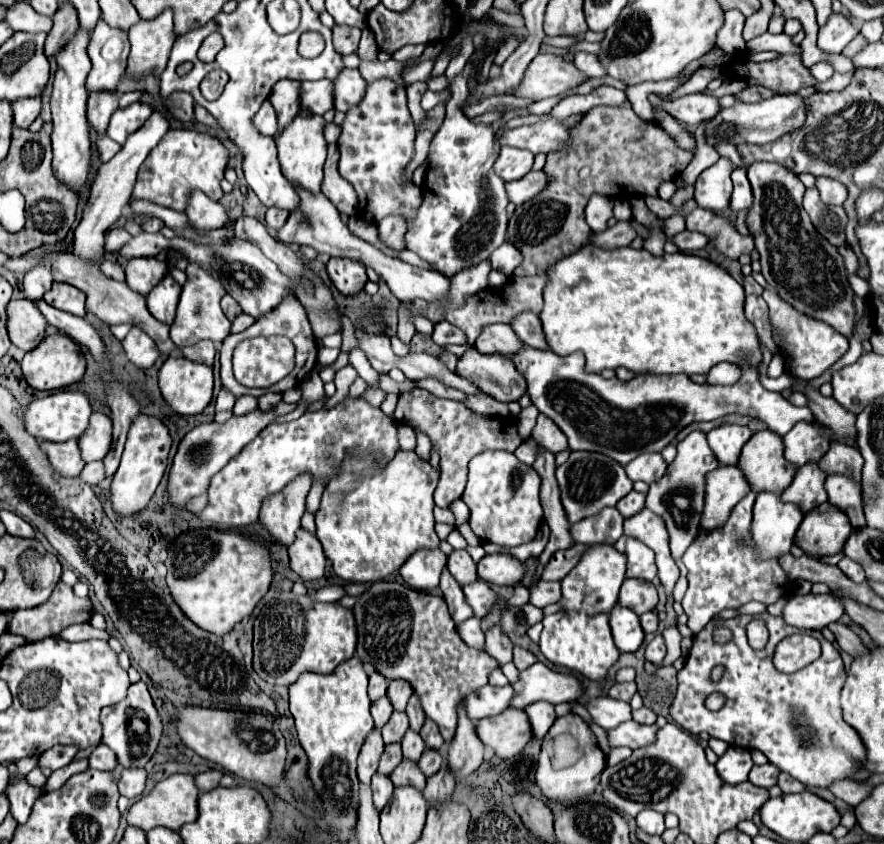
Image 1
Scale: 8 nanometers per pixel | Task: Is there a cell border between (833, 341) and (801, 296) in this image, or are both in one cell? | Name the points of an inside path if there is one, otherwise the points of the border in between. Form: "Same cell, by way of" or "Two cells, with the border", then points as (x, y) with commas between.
Two cells, with the border (769, 287), (771, 290), (775, 290), (786, 303), (795, 307), (800, 313), (812, 319), (824, 321), (824, 323), (836, 329), (838, 333), (849, 338)

